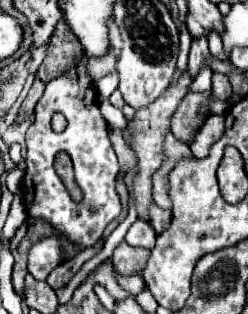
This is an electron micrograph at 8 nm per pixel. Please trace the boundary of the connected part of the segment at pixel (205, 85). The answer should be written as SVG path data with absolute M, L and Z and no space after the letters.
M208 65L200 67L198 75L190 83L190 91L208 91L210 89L210 77L212 77L212 69Z

